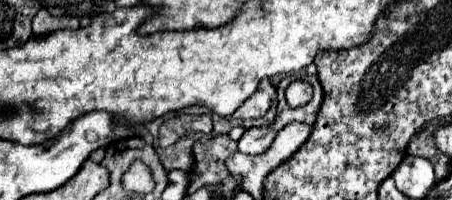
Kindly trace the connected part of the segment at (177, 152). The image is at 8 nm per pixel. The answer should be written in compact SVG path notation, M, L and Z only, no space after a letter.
M188 135L188 137L180 137L174 145L162 149L156 145L156 153L160 157L160 163L164 165L166 171L172 171L172 169L184 169L184 171L190 171L192 169L192 143L194 143L194 135Z

